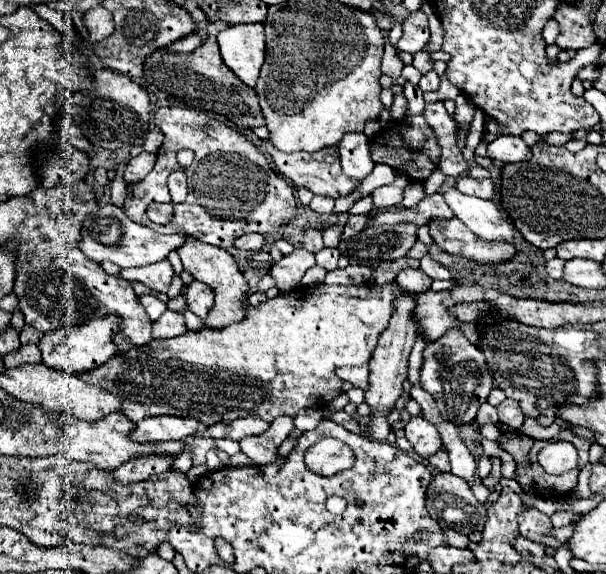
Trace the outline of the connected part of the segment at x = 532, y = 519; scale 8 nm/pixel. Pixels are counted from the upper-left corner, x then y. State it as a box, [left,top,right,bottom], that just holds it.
[518,505,560,547]

